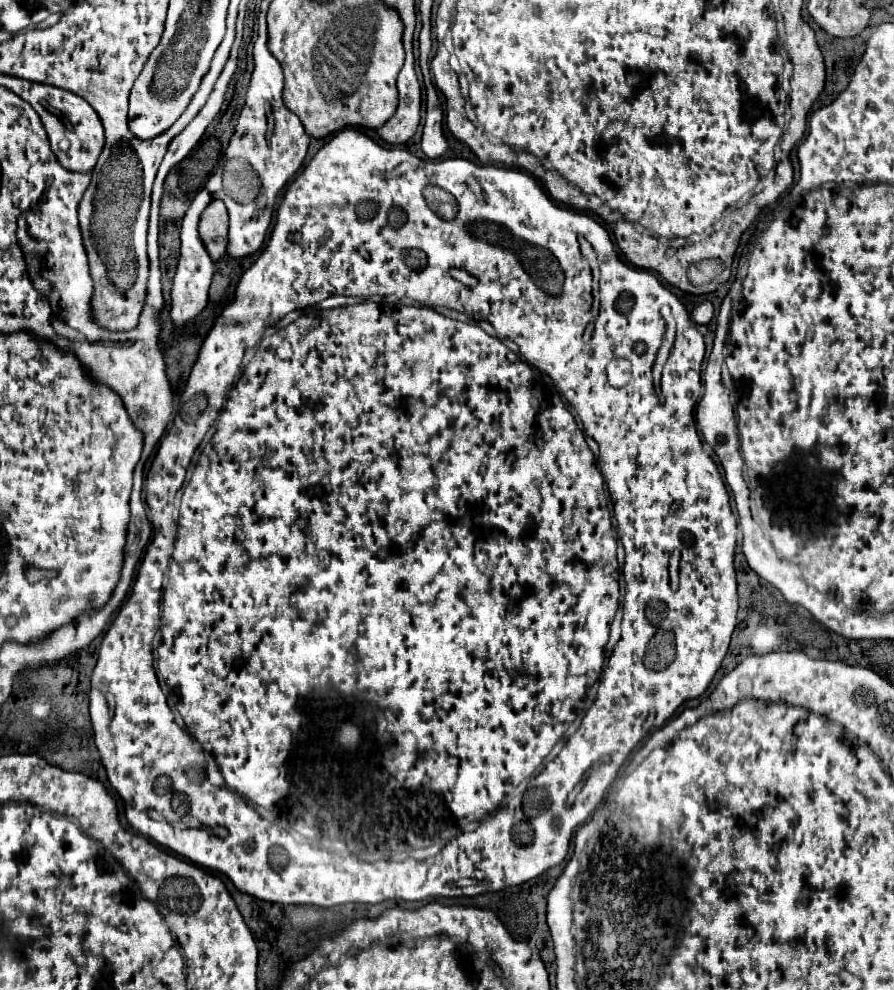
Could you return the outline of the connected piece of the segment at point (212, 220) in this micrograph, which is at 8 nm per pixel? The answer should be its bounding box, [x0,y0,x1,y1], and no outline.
[200,201,228,261]

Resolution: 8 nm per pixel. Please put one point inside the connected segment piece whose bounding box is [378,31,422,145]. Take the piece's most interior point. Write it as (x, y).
(405, 121)

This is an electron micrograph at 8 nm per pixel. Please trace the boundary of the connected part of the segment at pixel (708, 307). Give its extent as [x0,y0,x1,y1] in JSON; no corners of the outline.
[690,301,714,325]

